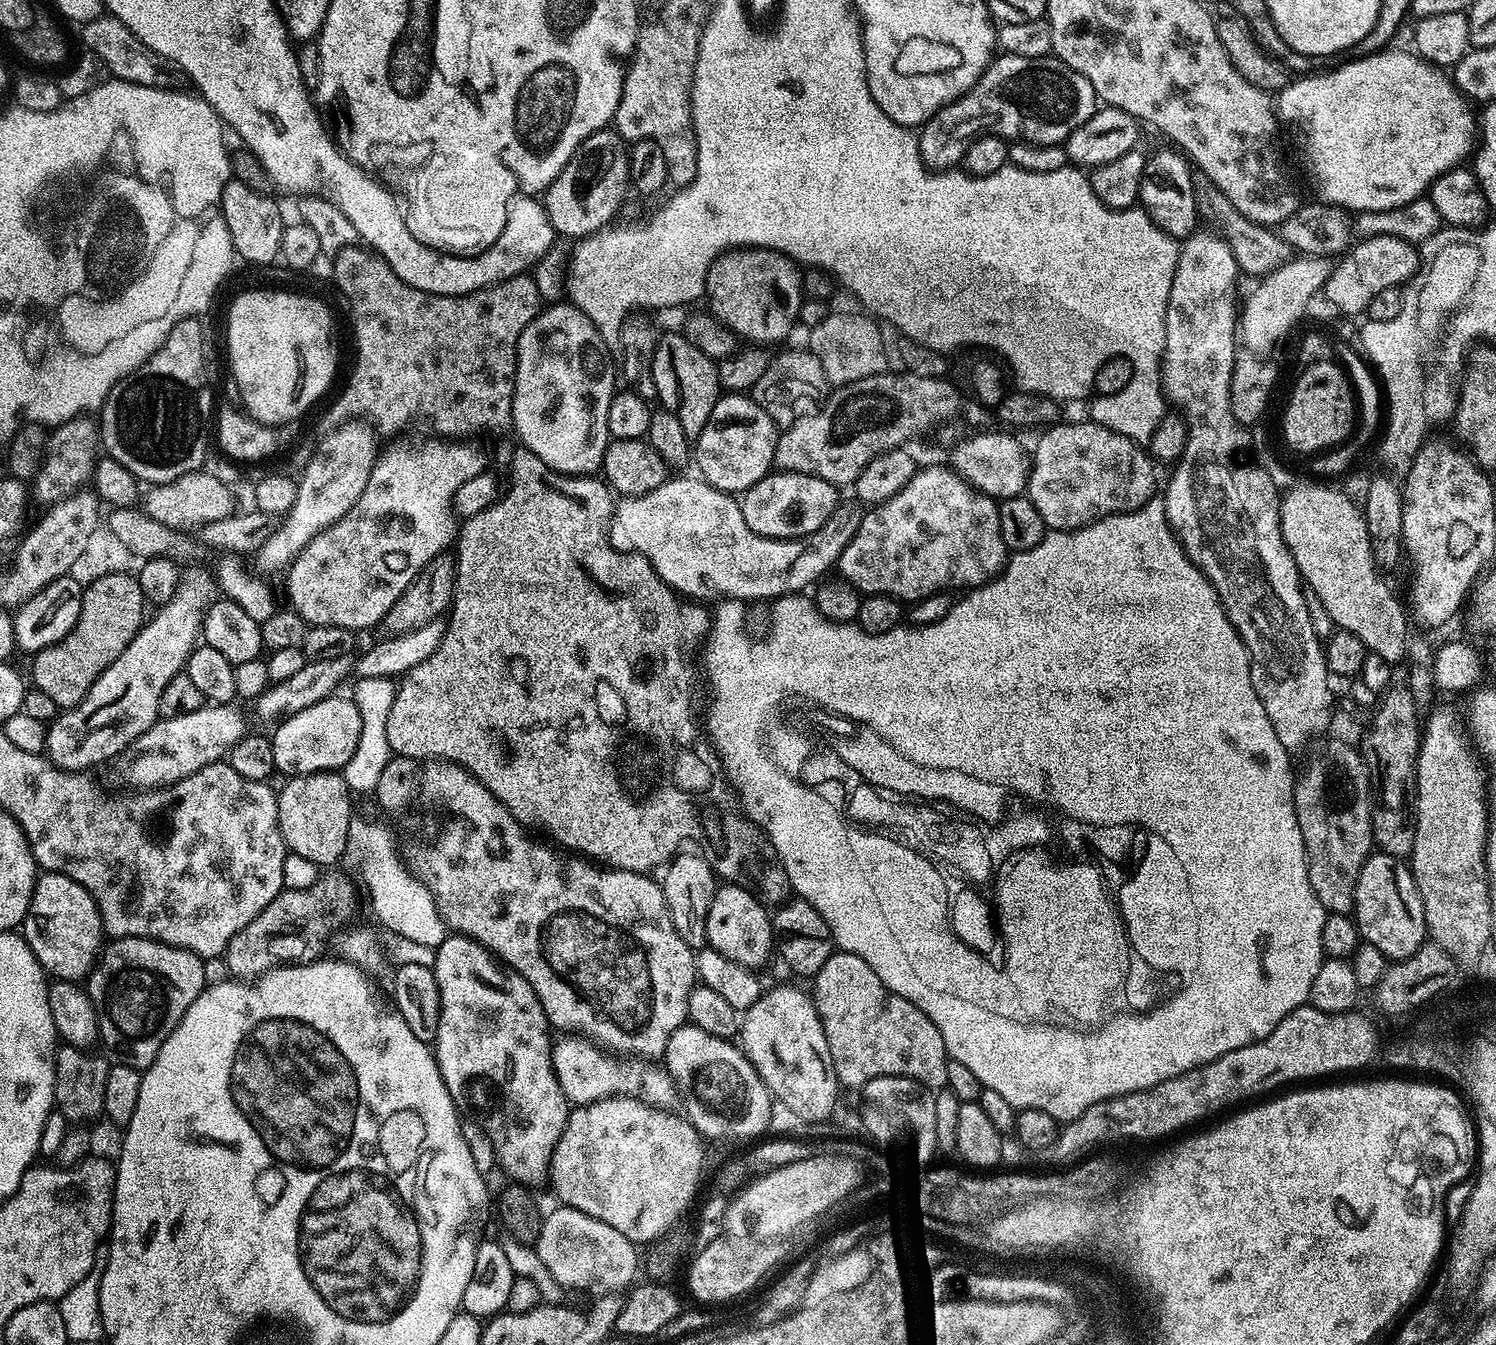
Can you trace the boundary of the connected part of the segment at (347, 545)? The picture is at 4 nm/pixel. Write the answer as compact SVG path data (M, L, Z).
M448 446L452 448L396 448L393 452L388 452L377 459L376 464L372 467L370 478L366 482L366 490L362 490L362 494L358 498L358 502L354 502L354 506L350 506L350 510L342 517L338 523L331 524L326 530L322 530L315 536L312 541L307 544L296 556L296 561L288 565L286 569L286 577L288 576L288 600L292 611L297 612L311 627L318 626L342 626L353 630L361 630L360 628L375 629L379 625L380 619L386 614L386 610L390 610L390 606L394 606L394 602L398 602L398 598L410 586L410 582L414 582L416 575L434 559L435 556L441 555L445 551L444 548L453 543L458 535L458 522L453 515L452 499L455 491L458 490L464 482L470 481L476 475L482 475L486 472L484 467L484 456L480 452L475 452L472 448L460 448L464 446Z

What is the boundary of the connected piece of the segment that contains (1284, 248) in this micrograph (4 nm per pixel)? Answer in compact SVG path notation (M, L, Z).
M1200 182L1196 185L1196 199L1198 201L1198 212L1201 217L1204 216L1214 224L1221 224L1222 235L1230 246L1230 250L1236 259L1236 267L1241 273L1255 278L1269 276L1274 270L1286 266L1288 262L1294 259L1294 250L1282 237L1279 231L1271 227L1255 224L1250 218L1246 218L1222 194L1217 188L1207 182Z

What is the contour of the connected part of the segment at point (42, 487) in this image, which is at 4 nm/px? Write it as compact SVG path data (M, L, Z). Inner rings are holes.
M88 418L68 420L53 427L44 445L44 460L35 480L31 481L30 492L33 497L40 496L44 506L58 504L76 495L91 481L92 470L98 459L98 428Z

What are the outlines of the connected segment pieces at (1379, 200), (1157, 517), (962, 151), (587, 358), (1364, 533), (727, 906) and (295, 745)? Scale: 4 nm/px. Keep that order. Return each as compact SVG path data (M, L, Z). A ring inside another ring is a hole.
M1391 50L1375 52L1373 56L1360 56L1349 62L1341 63L1340 67L1331 70L1304 74L1293 79L1285 88L1280 89L1274 100L1277 117L1288 124L1293 124L1304 135L1304 152L1308 155L1308 164L1312 167L1312 176L1316 179L1316 192L1325 204L1343 208L1349 213L1377 212L1390 210L1398 206L1406 206L1410 202L1421 199L1431 189L1434 181L1451 168L1463 165L1469 159L1478 136L1478 120L1468 107L1469 101L1461 95L1453 85L1453 81L1436 65L1420 59L1413 53L1400 53Z
M1153 498L1153 499L1150 499L1150 500L1148 500L1148 501L1147 501L1147 502L1145 502L1145 504L1144 504L1144 505L1142 505L1142 506L1141 506L1141 508L1139 508L1139 509L1138 509L1138 510L1134 510L1134 511L1133 511L1133 512L1123 512L1123 513L1122 513L1122 514L1118 514L1118 515L1117 515L1117 516L1107 516L1107 517L1106 517L1106 518L1102 518L1102 519L1101 519L1101 520L1099 520L1099 521L1098 521L1098 522L1094 522L1094 523L1093 523L1093 524L1087 524L1087 525L1086 525L1086 526L1085 526L1085 527L1084 527L1084 528L1074 528L1074 529L1072 529L1072 531L1070 531L1070 532L1057 532L1057 531L1055 531L1055 530L1052 530L1052 531L1049 531L1049 532L1048 532L1048 533L1047 533L1047 535L1045 535L1045 538L1044 538L1044 540L1043 540L1043 541L1042 541L1042 542L1038 542L1038 546L1034 546L1034 547L1033 547L1033 548L1031 548L1031 549L1030 549L1030 550L1026 550L1026 551L1025 551L1025 552L1014 552L1014 553L1011 553L1011 555L1009 555L1009 556L1008 556L1008 557L1007 557L1007 560L1006 560L1006 563L1005 563L1005 565L1004 565L1004 567L1003 567L1003 569L1002 569L1002 571L1001 571L1001 573L1000 573L1000 575L999 575L999 576L994 576L994 577L992 577L992 579L991 579L991 580L989 580L989 581L988 581L988 583L987 583L987 584L982 584L982 585L980 585L980 587L979 587L979 588L974 588L974 589L971 589L971 590L968 590L968 591L965 591L965 592L964 592L964 593L963 593L963 595L961 595L961 596L964 596L964 597L962 597L962 598L961 598L961 600L959 600L959 599L957 599L957 600L956 600L956 601L955 601L955 603L953 603L953 606L952 606L952 608L951 608L951 609L950 609L950 610L949 610L949 612L948 612L948 613L947 613L947 614L946 614L946 618L938 618L938 622L934 622L934 623L933 623L933 624L927 624L927 625L926 625L926 626L922 626L922 627L921 627L921 628L918 628L918 627L915 627L915 626L901 626L901 627L898 627L898 628L895 628L895 629L894 629L894 630L890 630L890 634L874 634L874 635L873 635L873 636L871 636L871 635L870 635L870 634L866 634L866 633L865 633L865 632L864 632L864 631L862 631L862 629L860 629L860 627L859 627L859 626L857 626L857 625L856 625L856 624L855 624L855 623L834 623L834 622L832 622L832 621L828 621L828 620L827 620L827 619L825 619L825 618L824 618L824 617L823 617L823 616L822 616L822 614L820 614L820 613L819 613L819 611L818 611L818 609L817 609L817 608L816 608L816 606L815 606L815 603L813 603L813 601L812 601L812 600L811 600L811 599L809 599L809 597L808 597L808 600L807 600L807 598L806 598L806 597L807 597L807 595L804 595L804 594L789 594L789 595L787 595L787 596L781 596L781 597L779 597L779 599L777 599L777 600L776 600L776 601L775 601L775 603L773 603L773 604L772 604L772 605L771 605L771 608L772 608L772 607L773 607L773 608L772 608L772 620L770 620L770 627L771 627L771 628L772 628L772 629L774 629L774 630L778 630L778 632L780 632L780 636L768 636L768 637L770 637L770 638L771 638L771 640L782 640L782 650L780 650L780 660L778 660L778 662L772 662L772 668L774 668L774 670L772 670L772 676L774 676L774 696L776 696L776 704L772 704L772 708L771 708L771 709L770 709L770 711L768 711L768 712L714 712L714 711L712 711L712 712L711 712L711 714L710 714L710 715L708 715L708 716L707 716L707 717L709 717L709 718L710 718L710 719L712 719L712 727L711 727L711 728L710 728L710 729L708 729L708 732L709 732L709 733L710 733L710 738L712 738L712 740L711 740L711 743L712 743L712 744L713 744L713 745L714 745L714 747L715 747L715 748L716 748L716 749L717 749L717 751L718 751L718 752L719 752L719 757L720 757L720 760L722 760L722 761L724 761L724 762L726 762L726 763L727 763L727 764L728 764L728 767L729 767L729 768L730 768L730 769L731 769L731 775L734 775L734 776L736 776L736 779L737 779L737 781L738 781L738 782L739 782L739 783L741 783L741 787L743 787L743 788L744 788L744 794L745 794L745 799L746 799L746 800L747 800L747 809L748 809L748 810L749 810L749 817L750 817L750 819L751 819L751 820L753 820L753 821L754 821L754 822L755 822L755 824L756 824L756 825L757 825L757 826L758 826L758 827L759 827L759 828L760 828L760 829L762 829L762 831L763 831L763 832L765 832L765 834L767 834L767 836L768 836L768 841L769 841L769 842L771 842L771 844L772 844L772 845L773 845L773 846L774 846L774 850L775 850L775 851L776 851L776 853L777 853L777 854L778 854L778 858L779 858L779 859L780 859L780 861L781 861L781 862L782 862L782 866L783 866L783 867L784 867L784 869L785 869L785 870L786 870L786 874L787 874L787 875L788 875L788 882L789 882L789 885L791 885L791 884L793 884L793 882L798 882L798 880L802 880L802 874L806 874L806 872L808 872L808 870L810 870L810 868L812 868L812 866L814 866L814 864L816 864L816 862L818 862L818 860L820 860L820 858L824 858L824 856L830 856L830 854L828 854L828 852L830 852L830 848L832 848L832 850L834 850L834 846L836 846L836 840L838 840L838 838L840 838L840 840L844 840L844 834L846 834L846 828L849 828L849 826L850 826L850 814L854 814L854 816L856 816L856 812L858 812L858 802L860 802L860 800L856 800L856 796L860 796L860 792L862 792L862 800L864 800L864 808L880 808L880 812L864 812L864 816L884 816L884 820L872 820L872 832L876 832L876 836L872 836L872 856L868 856L868 860L864 860L864 876L868 876L868 880L864 880L864 884L868 884L868 888L864 888L864 884L860 884L860 892L864 892L864 900L856 900L856 904L852 904L852 900L844 900L844 904L832 904L832 900L824 900L824 904L820 904L820 909L819 909L819 910L818 910L818 914L822 914L822 918L826 918L826 926L830 926L830 930L831 930L831 931L832 931L832 939L833 939L833 941L834 941L834 944L835 944L835 947L836 947L836 948L837 948L837 949L839 949L839 951L842 951L842 952L849 952L849 953L850 953L850 954L858 954L858 958L862 958L862 962L866 962L866 966L870 966L870 970L874 970L874 974L878 974L878 978L882 978L882 982L883 982L883 983L884 983L884 984L885 984L885 985L886 985L886 987L887 987L887 988L889 988L889 989L890 989L890 991L891 991L891 992L893 992L893 993L894 993L894 994L898 994L898 995L899 995L899 996L901 996L901 997L902 997L902 998L906 998L906 999L907 999L907 1000L908 1000L908 1001L909 1001L909 1002L910 1002L910 1003L912 1003L912 1004L913 1004L913 1005L914 1005L914 1006L918 1006L918 1007L919 1007L919 1008L920 1008L920 1009L922 1009L922 1010L923 1010L923 1012L924 1012L924 1013L925 1013L925 1014L926 1014L926 1018L930 1018L930 1022L934 1022L934 1026L938 1026L938 1034L942 1034L942 1042L943 1042L943 1043L944 1043L944 1045L945 1045L945 1046L946 1046L946 1050L947 1050L947 1051L948 1051L948 1054L949 1054L949 1057L951 1057L951 1059L953 1059L953 1060L957 1060L957 1061L958 1061L958 1062L962 1062L962 1066L967 1066L967 1068L968 1068L968 1069L970 1069L970 1071L971 1071L971 1072L973 1072L973 1074L974 1074L974 1075L976 1075L976 1076L977 1076L977 1077L978 1077L978 1078L979 1078L979 1079L980 1079L980 1083L981 1083L981 1085L983 1085L983 1087L984 1087L984 1088L985 1088L985 1089L987 1089L987 1091L988 1091L988 1088L989 1088L989 1090L990 1090L990 1091L992 1091L992 1092L997 1092L997 1094L998 1094L998 1095L1000 1095L1000 1096L1001 1096L1001 1098L1002 1098L1002 1099L1004 1099L1004 1100L1005 1100L1005 1102L1006 1102L1006 1103L1008 1103L1008 1104L1009 1104L1009 1106L1010 1106L1010 1107L1012 1107L1012 1110L1019 1110L1019 1109L1021 1109L1021 1108L1037 1108L1037 1109L1038 1109L1038 1110L1042 1110L1042 1111L1043 1111L1043 1112L1045 1112L1045 1113L1046 1113L1046 1114L1050 1114L1050 1115L1051 1115L1051 1116L1053 1116L1053 1117L1055 1117L1055 1119L1056 1119L1056 1120L1057 1120L1057 1121L1058 1121L1058 1122L1067 1122L1067 1121L1069 1121L1069 1120L1076 1120L1076 1119L1077 1119L1077 1118L1078 1118L1078 1117L1080 1117L1080 1116L1081 1116L1081 1114L1082 1114L1082 1113L1084 1113L1084 1112L1085 1112L1085 1111L1086 1111L1086 1109L1087 1109L1087 1108L1089 1108L1089 1107L1090 1107L1090 1106L1094 1106L1094 1105L1095 1105L1095 1104L1097 1104L1097 1103L1098 1103L1098 1102L1102 1102L1102 1101L1103 1101L1103 1100L1109 1100L1109 1099L1110 1099L1110 1098L1114 1098L1114 1097L1115 1097L1115 1096L1125 1096L1125 1095L1126 1095L1126 1094L1130 1094L1130 1093L1131 1093L1131 1092L1137 1092L1137 1091L1138 1091L1138 1090L1146 1090L1146 1089L1147 1089L1147 1088L1153 1088L1153 1087L1154 1087L1154 1086L1158 1086L1158 1085L1159 1085L1159 1084L1161 1084L1161 1083L1162 1083L1162 1082L1166 1082L1166 1081L1167 1081L1167 1080L1169 1080L1169 1079L1170 1079L1170 1078L1174 1078L1174 1077L1175 1077L1175 1076L1177 1076L1177 1075L1178 1075L1178 1074L1182 1074L1182 1073L1183 1073L1183 1072L1185 1072L1185 1071L1186 1071L1186 1070L1190 1070L1190 1069L1191 1069L1191 1068L1197 1068L1197 1067L1198 1067L1198 1066L1202 1066L1202 1065L1203 1065L1203 1064L1205 1064L1205 1063L1206 1063L1206 1062L1210 1062L1210 1061L1211 1061L1211 1060L1213 1060L1213 1059L1214 1059L1214 1058L1218 1058L1218 1057L1219 1057L1219 1056L1221 1056L1221 1055L1222 1055L1222 1054L1226 1054L1226 1053L1227 1053L1227 1052L1229 1052L1229 1051L1230 1051L1230 1050L1238 1050L1238 1049L1239 1049L1239 1048L1241 1048L1241 1047L1242 1047L1242 1046L1246 1046L1246 1045L1247 1045L1247 1044L1257 1044L1257 1043L1258 1043L1258 1042L1259 1042L1259 1040L1261 1040L1261 1039L1262 1039L1262 1038L1266 1038L1266 1037L1267 1037L1267 1036L1268 1036L1268 1035L1269 1035L1269 1034L1270 1034L1270 1030L1274 1030L1274 1026L1278 1026L1278 1022L1282 1022L1282 1018L1286 1018L1286 1014L1290 1014L1290 1013L1291 1013L1291 1012L1293 1012L1293 1011L1294 1011L1294 1010L1295 1010L1295 1008L1303 1008L1303 1007L1305 1007L1305 1005L1307 1005L1307 1004L1308 1004L1308 1003L1309 1003L1309 996L1310 996L1310 994L1311 994L1311 986L1313 986L1313 985L1314 985L1314 978L1316 978L1316 977L1317 977L1317 975L1318 975L1318 972L1319 972L1319 968L1320 968L1320 967L1322 967L1322 966L1323 966L1323 964L1324 964L1324 961L1325 961L1325 959L1326 959L1326 957L1325 957L1325 954L1324 954L1324 947L1323 947L1323 946L1322 946L1322 926L1323 926L1323 925L1324 925L1324 918L1325 918L1325 915L1326 915L1326 913L1325 913L1325 911L1324 911L1324 907L1323 907L1323 906L1322 906L1322 902L1318 902L1318 894L1314 894L1314 890L1310 890L1310 874L1309 874L1309 873L1308 873L1308 855L1307 855L1307 854L1306 854L1306 850L1305 850L1305 849L1304 849L1304 843L1303 843L1303 842L1302 842L1302 830L1301 830L1301 829L1300 829L1300 827L1299 827L1299 826L1298 826L1298 818L1297 818L1297 817L1296 817L1296 811L1295 811L1295 810L1294 810L1294 798L1293 798L1293 797L1292 797L1292 786L1293 786L1293 783L1294 783L1294 768L1293 768L1293 772L1292 772L1292 764L1291 764L1291 762L1290 762L1290 761L1288 761L1288 756L1290 756L1290 752L1289 752L1289 749L1286 749L1286 748L1284 748L1284 747L1283 747L1283 746L1282 746L1282 742L1278 742L1278 734L1274 734L1274 726L1273 726L1273 725L1272 725L1272 723L1271 723L1271 722L1270 722L1270 714L1266 714L1266 706L1262 706L1262 698L1258 698L1258 694L1257 694L1257 693L1256 693L1256 691L1255 691L1255 690L1254 690L1254 682L1253 682L1253 681L1252 681L1252 663L1251 663L1251 662L1250 662L1250 658L1249 658L1249 657L1248 657L1248 651L1247 651L1247 650L1246 650L1246 646L1245 646L1245 645L1244 645L1244 643L1243 643L1243 642L1242 642L1242 638L1241 638L1241 637L1240 637L1240 635L1239 635L1239 634L1238 634L1238 633L1236 633L1236 628L1235 628L1235 626L1234 626L1234 625L1233 625L1233 624L1232 624L1232 623L1231 623L1231 622L1230 622L1230 618L1229 618L1229 617L1228 617L1228 615L1227 615L1227 614L1226 614L1226 610L1225 610L1225 609L1224 609L1224 603L1223 603L1223 602L1222 602L1222 601L1220 601L1220 596L1219 596L1219 595L1218 595L1218 594L1217 594L1217 592L1216 592L1216 591L1215 591L1215 590L1214 590L1214 586L1213 586L1213 585L1212 585L1212 584L1211 584L1211 583L1210 583L1210 581L1208 581L1208 579L1206 579L1206 577L1204 577L1204 574L1203 574L1203 572L1201 572L1201 570L1200 570L1200 567L1199 567L1199 566L1197 566L1197 565L1196 565L1196 563L1194 563L1194 561L1193 561L1193 560L1191 560L1191 559L1190 559L1190 557L1189 557L1189 556L1188 556L1188 555L1186 555L1186 553L1184 553L1184 548L1183 548L1183 547L1182 547L1182 545L1180 545L1180 542L1179 542L1179 540L1177 540L1177 538L1176 538L1176 533L1175 533L1175 532L1173 532L1173 531L1172 531L1172 527L1171 527L1171 526L1169 526L1169 525L1168 525L1168 518L1167 518L1167 516L1166 516L1166 506L1165 506L1165 505L1164 505L1164 501L1163 501L1163 499L1160 499L1160 498ZM884 740L888 740L888 742L890 742L890 740L896 740L896 744L900 744L900 748L904 748L904 752L912 752L912 756L916 756L916 760L920 760L920 768L916 768L916 772L884 772L884 768L880 768L880 772L868 772L868 784L864 784L864 788L862 788L862 786L860 786L860 788L852 788L852 780L856 780L856 784L858 784L858 782L860 782L860 780L862 780L862 772L864 772L864 766L866 766L866 764L868 764L868 762L870 762L870 760L872 760L872 748L874 748L874 746L882 746L882 744L884 744Z
M1000 54L988 65L969 92L940 108L922 125L918 132L920 153L929 168L948 170L963 161L970 142L981 134L1003 136L1012 142L1028 140L1031 144L1064 144L1075 128L1082 126L1086 118L1095 114L1097 107L1098 97L1094 86L1090 86L1090 82L1086 82L1082 74L1070 70L1070 66L1066 66L1055 56L1049 54L1042 58L1018 58Z
M552 302L547 305L530 326L522 332L516 351L516 385L512 399L512 428L520 435L519 443L530 449L546 466L565 476L592 476L604 466L604 455L610 443L606 413L612 397L618 391L618 368L609 345L600 337L600 331L570 302Z
M1293 483L1280 497L1282 538L1300 571L1300 579L1318 594L1329 621L1336 628L1358 634L1368 652L1390 664L1406 657L1410 633L1406 612L1383 580L1372 553L1372 539L1361 505L1344 492L1327 488L1327 483Z
M725 883L717 887L706 918L706 934L711 948L753 970L760 970L767 962L768 955L774 952L769 909L736 884Z
M333 694L314 706L306 706L293 716L287 716L275 725L270 739L274 746L274 766L286 776L305 776L315 772L334 772L343 770L346 762L354 755L358 746L358 734L362 734L362 714L358 714L358 706L347 695Z

